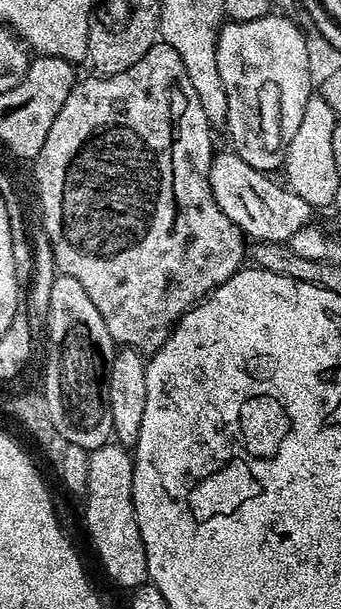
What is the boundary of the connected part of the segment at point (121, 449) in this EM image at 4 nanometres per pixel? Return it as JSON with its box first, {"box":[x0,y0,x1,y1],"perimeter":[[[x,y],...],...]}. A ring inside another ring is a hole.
{"box":[84,443,148,591],"perimeter":[[[107,443],[98,449],[89,450],[88,483],[84,500],[86,500],[86,533],[94,544],[94,553],[102,564],[102,569],[126,591],[133,591],[147,584],[148,555],[144,555],[144,539],[140,539],[140,527],[136,523],[134,510],[134,459],[129,448],[117,443]]]}

